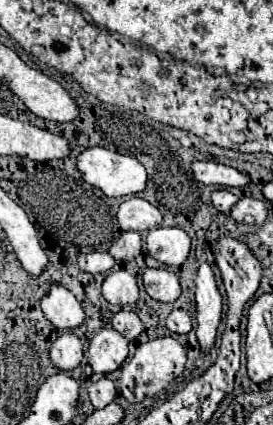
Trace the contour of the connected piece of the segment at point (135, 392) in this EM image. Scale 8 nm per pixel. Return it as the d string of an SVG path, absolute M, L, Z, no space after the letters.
M160 337L160 339L154 339L154 341L142 343L142 345L136 347L134 357L122 367L120 391L130 403L140 403L146 397L156 395L172 379L176 379L184 371L184 363L186 363L186 351L174 337Z

